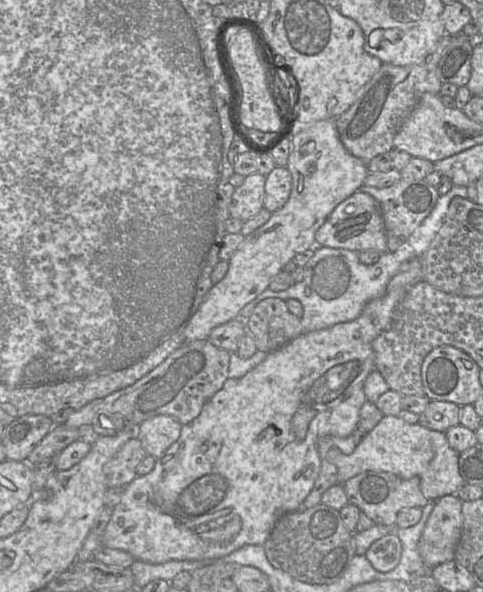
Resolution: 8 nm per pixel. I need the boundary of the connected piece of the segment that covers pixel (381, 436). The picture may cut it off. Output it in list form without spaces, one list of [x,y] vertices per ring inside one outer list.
[[[384,415],[350,455],[333,446],[326,457],[337,467],[339,484],[366,471],[386,472],[404,479],[418,478],[422,494],[428,500],[435,500],[445,495],[456,495],[464,485],[459,473],[459,455],[450,447],[445,433],[428,429],[420,423],[409,424],[398,416]]]

